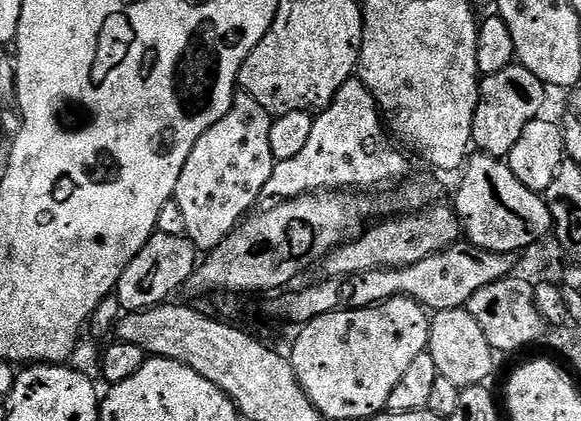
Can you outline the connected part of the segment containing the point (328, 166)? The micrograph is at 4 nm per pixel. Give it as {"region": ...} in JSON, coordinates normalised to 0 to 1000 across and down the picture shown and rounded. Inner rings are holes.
{"region":[[[602,188],[583,207],[570,247],[540,276],[535,323],[522,359],[515,359],[508,378],[472,390],[454,466],[496,473],[554,454],[642,454],[635,449],[647,439],[663,439],[668,430],[688,432],[688,420],[704,401],[706,375],[682,349],[633,207],[618,188]]]}

